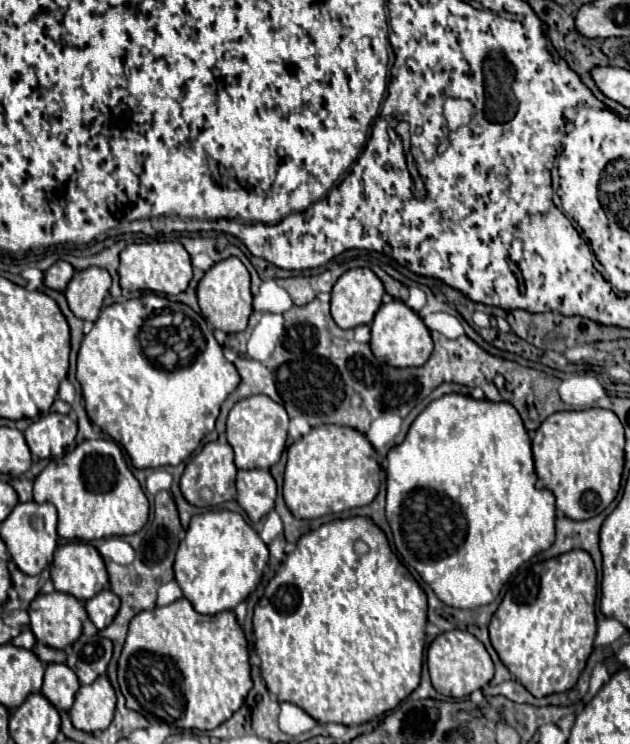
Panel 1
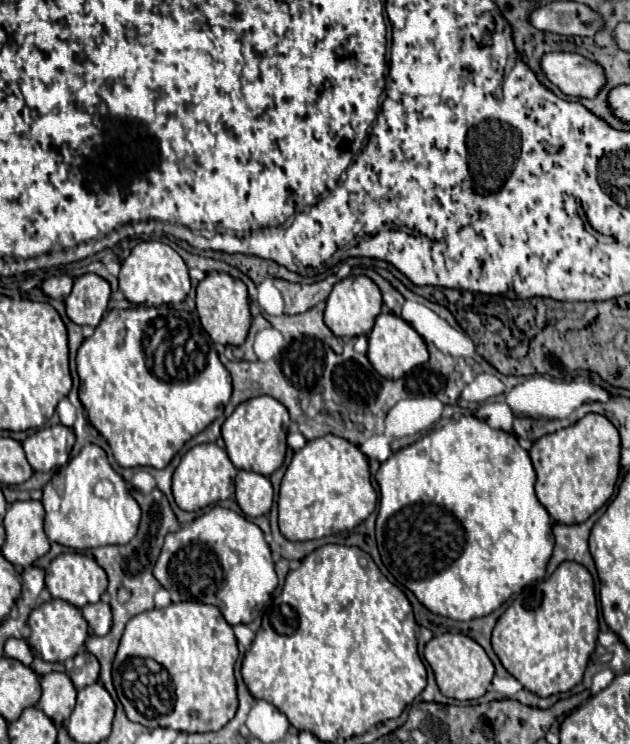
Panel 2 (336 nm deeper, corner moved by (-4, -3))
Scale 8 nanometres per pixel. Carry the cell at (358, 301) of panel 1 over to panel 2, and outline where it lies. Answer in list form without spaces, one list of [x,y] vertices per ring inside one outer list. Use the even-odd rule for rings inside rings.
[[[348,276],[332,288],[332,292],[326,300],[324,324],[338,338],[356,338],[360,334],[370,334],[374,320],[380,314],[380,308],[382,308],[382,296],[380,296],[380,290],[376,288],[376,284],[372,284],[372,280],[368,280],[368,276]]]

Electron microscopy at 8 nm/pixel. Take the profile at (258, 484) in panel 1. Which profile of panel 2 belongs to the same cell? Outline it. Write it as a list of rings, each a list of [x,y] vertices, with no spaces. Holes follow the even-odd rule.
[[[238,470],[236,502],[246,516],[256,518],[268,514],[272,506],[272,496],[274,496],[272,484],[266,476],[248,470]]]

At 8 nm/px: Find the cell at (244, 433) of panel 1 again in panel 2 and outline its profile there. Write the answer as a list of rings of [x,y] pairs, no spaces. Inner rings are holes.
[[[256,396],[236,406],[236,410],[222,424],[222,438],[226,442],[226,452],[238,470],[260,472],[270,476],[278,470],[286,456],[286,432],[290,426],[288,410],[272,396]]]

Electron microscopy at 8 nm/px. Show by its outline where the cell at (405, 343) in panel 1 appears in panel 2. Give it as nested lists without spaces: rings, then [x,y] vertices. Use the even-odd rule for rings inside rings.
[[[382,312],[376,318],[372,332],[368,334],[366,356],[378,374],[382,374],[388,380],[398,380],[406,372],[410,372],[414,366],[424,364],[428,360],[428,350],[426,350],[424,340],[420,340],[420,336],[416,336],[416,332],[412,332],[412,328],[408,328],[408,324],[400,320],[400,316],[392,316],[392,312],[386,312],[386,314]]]

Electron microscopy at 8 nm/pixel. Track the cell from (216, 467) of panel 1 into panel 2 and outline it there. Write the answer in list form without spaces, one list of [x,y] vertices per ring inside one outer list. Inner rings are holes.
[[[198,444],[182,456],[182,462],[178,464],[178,468],[174,472],[174,478],[172,478],[174,500],[186,512],[194,512],[194,510],[200,510],[200,508],[214,504],[214,502],[226,500],[234,492],[236,472],[238,470],[230,462],[224,448],[220,448],[216,444]]]

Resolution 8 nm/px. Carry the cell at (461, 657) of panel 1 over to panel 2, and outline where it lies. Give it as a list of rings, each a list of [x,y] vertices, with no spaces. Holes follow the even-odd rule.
[[[442,634],[432,638],[424,648],[424,658],[434,670],[440,692],[448,698],[456,698],[456,700],[480,698],[486,694],[494,676],[494,664],[486,656],[484,648],[480,648],[476,640],[464,634]]]

